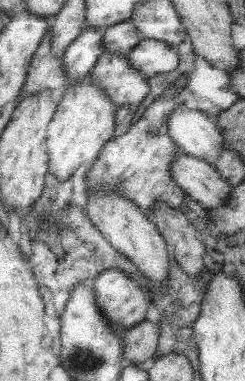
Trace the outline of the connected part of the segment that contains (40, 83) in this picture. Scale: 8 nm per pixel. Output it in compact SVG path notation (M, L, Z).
M49 30L30 57L17 102L20 102L22 97L28 97L28 94L38 94L43 88L49 90L52 101L58 104L65 88L65 76L61 56L56 56L50 50Z

